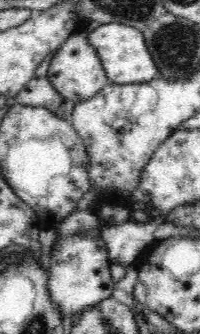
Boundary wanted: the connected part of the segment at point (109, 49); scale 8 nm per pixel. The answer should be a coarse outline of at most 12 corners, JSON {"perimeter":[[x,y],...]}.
{"perimeter":[[100,24],[88,43],[110,83],[144,83],[158,68],[139,29]]}

